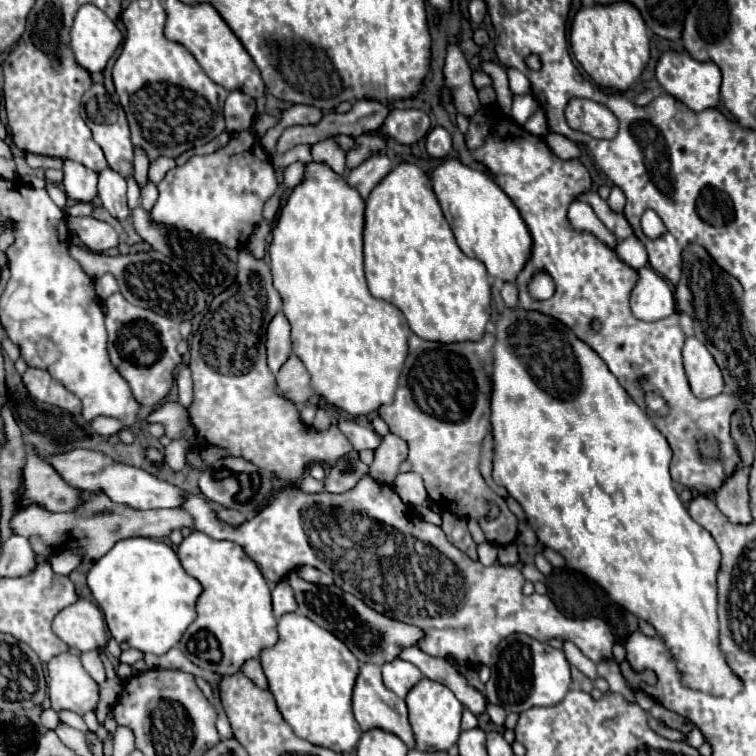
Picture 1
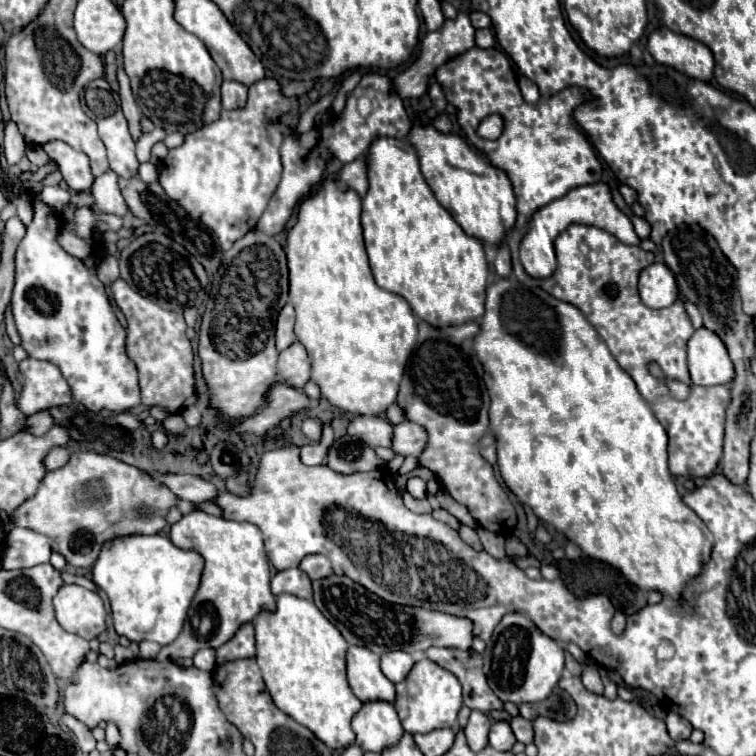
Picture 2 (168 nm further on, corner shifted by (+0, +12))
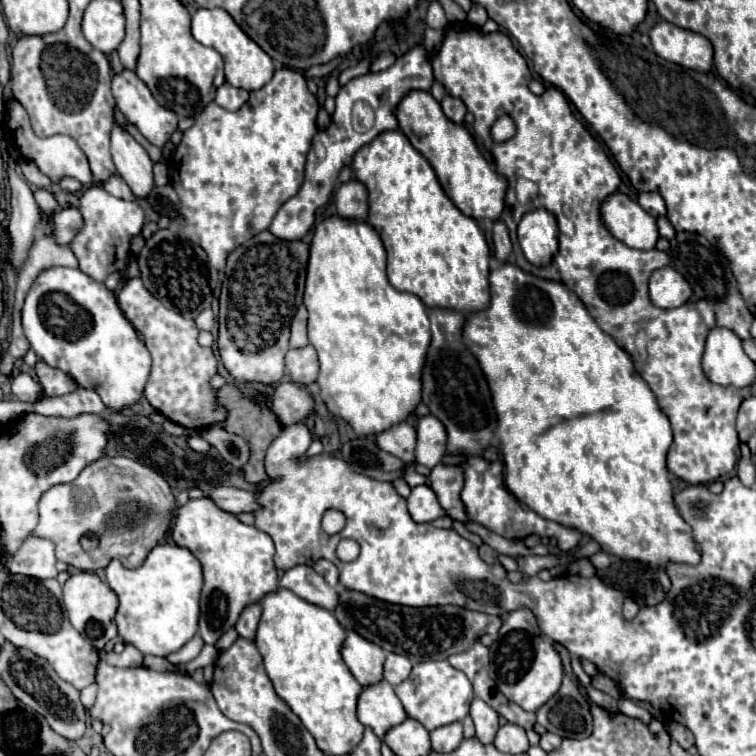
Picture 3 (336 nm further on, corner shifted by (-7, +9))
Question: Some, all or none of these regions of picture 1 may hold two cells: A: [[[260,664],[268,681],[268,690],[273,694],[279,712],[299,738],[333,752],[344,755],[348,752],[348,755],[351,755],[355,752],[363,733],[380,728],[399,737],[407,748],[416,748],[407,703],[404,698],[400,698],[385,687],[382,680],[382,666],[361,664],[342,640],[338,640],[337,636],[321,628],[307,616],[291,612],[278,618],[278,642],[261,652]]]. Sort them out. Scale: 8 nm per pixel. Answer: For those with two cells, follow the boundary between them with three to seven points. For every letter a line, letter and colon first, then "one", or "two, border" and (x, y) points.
A: two, border (361, 664), (352, 687), (351, 708), (354, 719), (363, 732)

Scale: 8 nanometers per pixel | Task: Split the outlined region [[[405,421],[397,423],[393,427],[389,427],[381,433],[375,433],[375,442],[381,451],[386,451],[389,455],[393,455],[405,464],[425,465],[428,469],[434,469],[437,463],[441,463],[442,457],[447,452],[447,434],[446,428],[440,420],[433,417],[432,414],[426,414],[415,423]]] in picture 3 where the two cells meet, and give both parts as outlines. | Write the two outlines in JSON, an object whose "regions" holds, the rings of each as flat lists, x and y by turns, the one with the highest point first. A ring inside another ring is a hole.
{"regions":[[[432,414,414,423,416,429,415,464,434,469,447,452,446,428]],[[410,421,397,423,381,433,375,433,375,442,381,451,386,451,405,464,415,464,416,429]]]}

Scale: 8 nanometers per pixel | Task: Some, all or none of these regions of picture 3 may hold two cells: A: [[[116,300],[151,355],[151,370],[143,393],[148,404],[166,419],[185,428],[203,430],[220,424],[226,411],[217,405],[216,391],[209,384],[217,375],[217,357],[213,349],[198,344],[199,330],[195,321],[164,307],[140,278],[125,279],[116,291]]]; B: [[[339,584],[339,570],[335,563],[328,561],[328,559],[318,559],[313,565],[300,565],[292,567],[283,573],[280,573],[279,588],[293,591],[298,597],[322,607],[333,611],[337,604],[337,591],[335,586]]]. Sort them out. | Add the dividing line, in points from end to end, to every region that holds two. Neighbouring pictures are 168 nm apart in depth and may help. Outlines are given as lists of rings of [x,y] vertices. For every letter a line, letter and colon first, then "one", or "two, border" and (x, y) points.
A: one
B: two, border (312, 565), (312, 569), (334, 587)

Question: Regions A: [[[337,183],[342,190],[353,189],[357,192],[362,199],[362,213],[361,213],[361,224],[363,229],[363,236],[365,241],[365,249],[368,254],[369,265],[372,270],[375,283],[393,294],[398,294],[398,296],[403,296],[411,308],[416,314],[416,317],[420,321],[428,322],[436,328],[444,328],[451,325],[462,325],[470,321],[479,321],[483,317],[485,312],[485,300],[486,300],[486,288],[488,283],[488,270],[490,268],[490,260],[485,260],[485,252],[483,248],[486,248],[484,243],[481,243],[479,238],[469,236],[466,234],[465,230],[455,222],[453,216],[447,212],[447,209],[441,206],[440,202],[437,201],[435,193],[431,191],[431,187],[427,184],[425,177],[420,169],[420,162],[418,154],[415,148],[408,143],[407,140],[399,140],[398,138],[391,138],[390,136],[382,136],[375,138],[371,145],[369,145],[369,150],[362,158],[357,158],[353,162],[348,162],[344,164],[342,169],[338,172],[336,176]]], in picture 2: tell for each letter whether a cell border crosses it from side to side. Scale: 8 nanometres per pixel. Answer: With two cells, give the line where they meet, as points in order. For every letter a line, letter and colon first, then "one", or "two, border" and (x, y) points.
A: two, border (364, 157), (367, 190), (362, 199)

